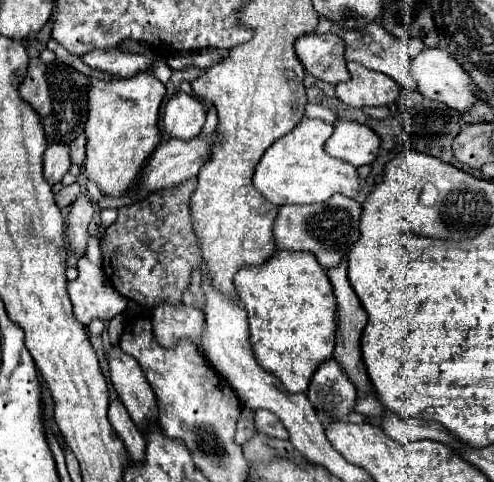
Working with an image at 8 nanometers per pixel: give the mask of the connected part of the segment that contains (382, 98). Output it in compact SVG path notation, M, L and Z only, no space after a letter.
M348 62L348 70L352 78L335 86L336 96L341 102L347 105L382 106L392 104L400 96L400 86L390 76L368 70L358 62Z

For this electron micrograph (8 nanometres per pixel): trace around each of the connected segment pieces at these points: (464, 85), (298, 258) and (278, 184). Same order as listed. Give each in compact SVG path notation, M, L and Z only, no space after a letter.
M424 48L416 58L414 58L414 68L412 74L418 82L418 90L424 98L428 100L436 100L436 102L444 102L448 108L452 108L456 114L468 114L470 108L474 108L474 104L478 102L478 90L472 84L472 78L468 76L468 72L452 58L452 54L448 54L442 48Z
M276 250L266 264L240 268L234 274L234 286L248 312L250 340L258 364L274 372L288 392L306 392L318 364L332 358L336 336L336 298L316 256Z
M302 118L302 122L292 132L274 142L264 152L254 172L254 186L260 190L260 194L274 206L316 204L326 202L334 194L344 194L350 198L356 196L356 192L360 190L356 168L348 162L332 158L324 150L324 144L332 136L332 132L334 126L324 120Z

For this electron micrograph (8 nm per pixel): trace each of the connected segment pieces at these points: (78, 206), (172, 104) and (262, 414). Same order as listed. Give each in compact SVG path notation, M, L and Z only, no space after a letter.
M78 194L76 200L70 204L70 214L66 218L68 224L68 240L72 246L72 252L82 256L86 252L86 242L90 238L88 224L92 222L94 206L86 194Z
M176 92L164 106L164 130L178 138L192 138L202 132L206 122L206 106L200 98L186 92Z
M256 410L256 430L268 438L288 440L288 432L282 422L268 410Z

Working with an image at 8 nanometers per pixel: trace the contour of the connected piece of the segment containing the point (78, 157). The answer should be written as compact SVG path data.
M80 134L74 144L70 144L70 158L74 164L84 164L86 158L86 136Z

